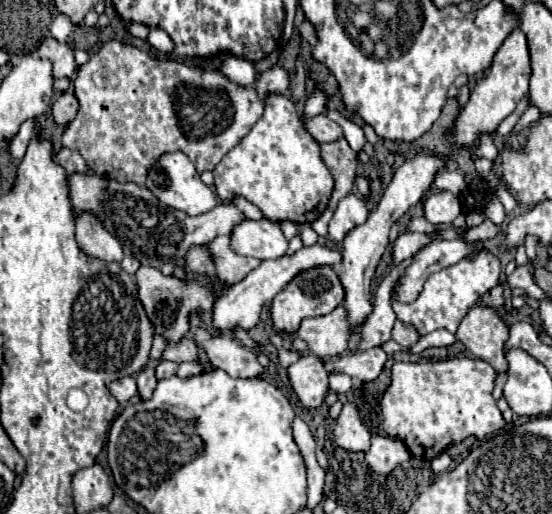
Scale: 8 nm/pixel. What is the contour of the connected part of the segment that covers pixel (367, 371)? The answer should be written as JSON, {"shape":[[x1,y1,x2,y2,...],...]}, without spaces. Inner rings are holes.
{"shape":[[370,348,366,352,356,352,350,356,342,356,338,360,326,360,326,370,346,372,350,378,358,382,372,382,378,378,386,362,386,354,382,348]]}

